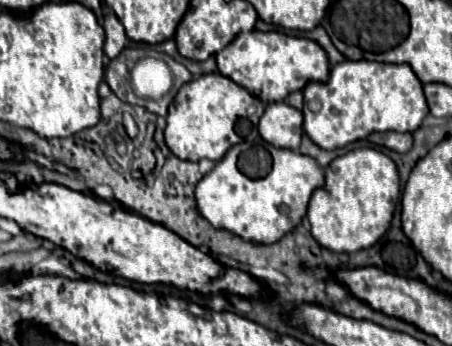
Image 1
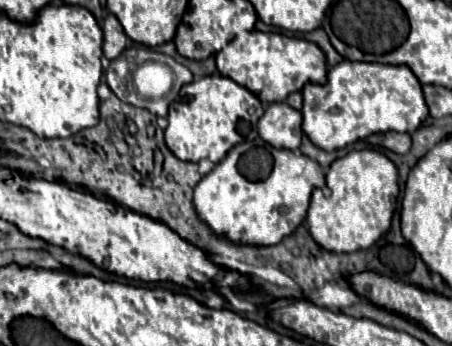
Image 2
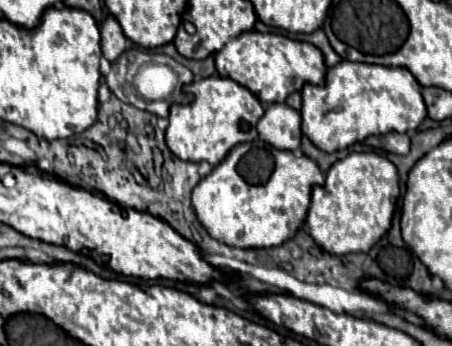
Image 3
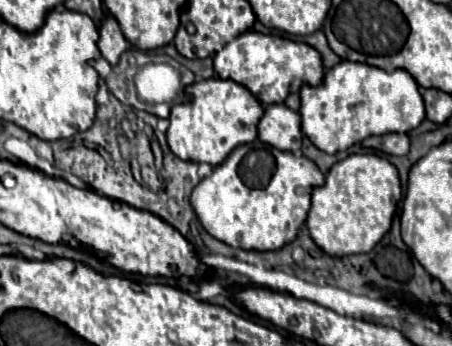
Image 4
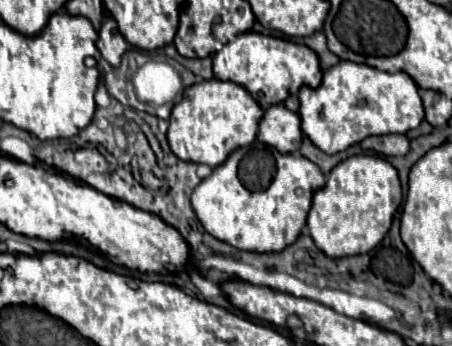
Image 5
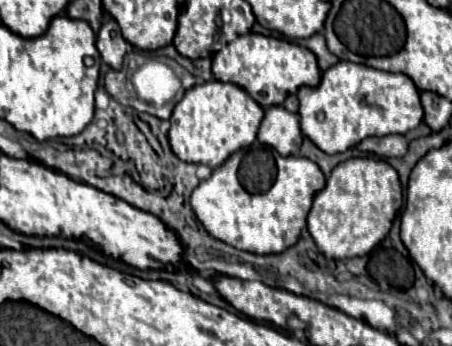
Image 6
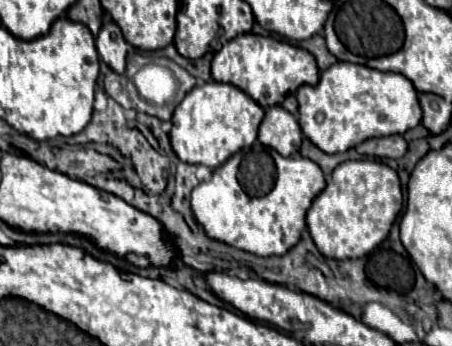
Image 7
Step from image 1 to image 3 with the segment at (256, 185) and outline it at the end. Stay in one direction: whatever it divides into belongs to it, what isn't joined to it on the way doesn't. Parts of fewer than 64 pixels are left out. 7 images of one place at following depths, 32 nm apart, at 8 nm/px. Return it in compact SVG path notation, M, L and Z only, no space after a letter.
M254 140L232 148L212 174L200 180L192 192L192 206L216 240L234 248L276 248L290 240L306 220L314 186L324 186L324 174L314 160Z

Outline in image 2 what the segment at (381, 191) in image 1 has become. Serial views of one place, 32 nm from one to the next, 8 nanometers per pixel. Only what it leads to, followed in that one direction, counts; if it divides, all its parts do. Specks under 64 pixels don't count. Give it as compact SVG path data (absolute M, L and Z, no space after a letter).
M374 150L348 152L344 158L330 164L326 172L326 186L312 192L306 216L308 230L328 252L344 254L368 250L390 228L398 194L398 170L392 160Z

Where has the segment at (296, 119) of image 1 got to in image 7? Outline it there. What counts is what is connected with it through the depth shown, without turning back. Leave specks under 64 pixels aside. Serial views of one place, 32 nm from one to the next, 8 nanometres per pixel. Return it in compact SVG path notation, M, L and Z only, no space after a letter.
M272 106L266 110L266 116L260 124L258 140L282 156L296 156L302 144L302 130L298 120L288 110L282 106Z

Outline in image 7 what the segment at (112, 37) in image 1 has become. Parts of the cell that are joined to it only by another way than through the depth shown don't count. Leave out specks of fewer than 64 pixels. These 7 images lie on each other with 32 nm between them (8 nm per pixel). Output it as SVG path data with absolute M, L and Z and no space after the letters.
M108 22L102 26L98 38L96 38L96 50L102 56L102 60L116 72L124 74L126 70L126 56L128 56L128 42L124 40L120 28L116 22Z

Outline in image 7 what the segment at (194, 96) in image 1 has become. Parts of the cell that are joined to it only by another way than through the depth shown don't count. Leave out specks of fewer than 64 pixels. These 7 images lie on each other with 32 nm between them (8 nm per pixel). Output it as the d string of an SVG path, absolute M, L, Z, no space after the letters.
M206 82L204 86L194 86L176 106L172 116L170 142L180 160L188 164L218 168L232 154L254 144L262 118L264 110L236 86Z

